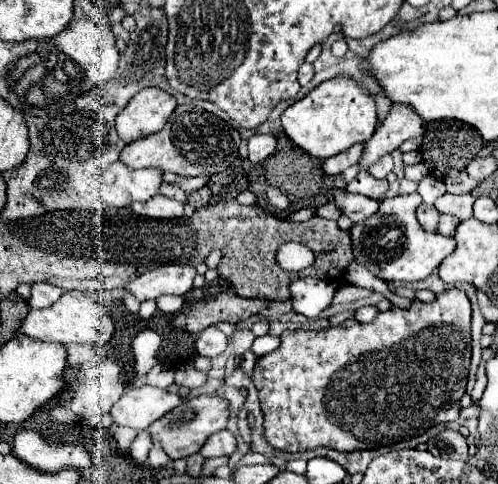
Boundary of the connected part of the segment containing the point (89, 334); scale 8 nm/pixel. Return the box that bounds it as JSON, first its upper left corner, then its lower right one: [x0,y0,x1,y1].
[21,291,113,345]

